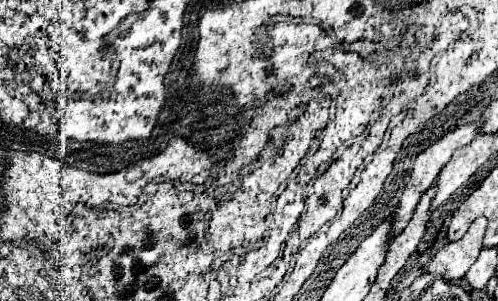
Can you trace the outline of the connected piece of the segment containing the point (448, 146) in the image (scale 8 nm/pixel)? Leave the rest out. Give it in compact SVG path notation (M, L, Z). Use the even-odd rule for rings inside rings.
M482 122L466 124L466 126L458 128L458 130L454 130L452 134L448 134L448 136L440 138L438 142L434 142L430 148L426 148L426 154L418 154L418 158L416 158L416 162L414 162L412 178L410 178L410 182L406 184L406 188L404 188L402 196L400 196L400 202L398 202L396 210L394 210L394 234L398 234L398 232L408 224L408 220L412 218L412 214L414 214L414 210L416 210L416 206L418 206L418 202L420 202L422 194L424 194L424 192L434 184L434 180L438 178L438 174L442 172L442 168L450 162L450 158L452 158L454 150L456 150L456 148L460 148L460 146L464 146L464 144L470 144L470 142L480 134L480 128L482 128Z

